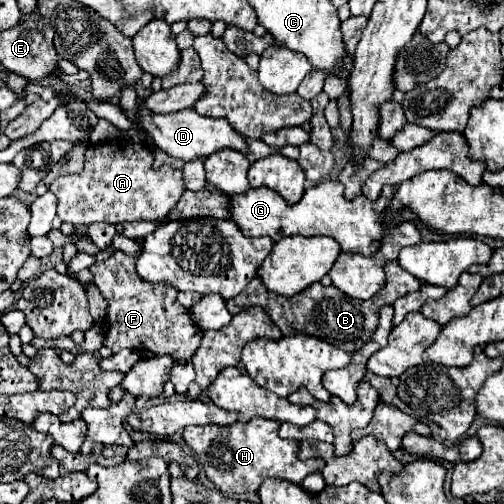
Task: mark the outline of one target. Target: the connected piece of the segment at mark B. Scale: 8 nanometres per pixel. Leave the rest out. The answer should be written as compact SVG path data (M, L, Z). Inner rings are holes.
M397 260L389 262L385 266L385 288L379 292L379 296L375 294L371 300L367 302L359 302L355 298L349 298L347 294L339 292L339 288L335 286L323 286L323 284L313 284L309 288L305 288L303 292L287 298L281 294L275 294L271 290L267 290L263 286L263 282L259 280L259 276L255 276L255 280L251 280L251 284L237 294L235 298L227 300L227 308L231 314L239 314L243 308L251 308L251 306L261 306L273 320L273 324L281 330L283 336L291 336L295 332L303 332L309 336L317 336L321 340L325 340L327 344L335 346L339 344L341 350L353 354L357 352L367 340L371 340L373 332L377 330L379 324L379 310L385 304L393 304L397 298L415 292L421 288L421 280L417 280L415 276L411 276L409 272L405 272Z

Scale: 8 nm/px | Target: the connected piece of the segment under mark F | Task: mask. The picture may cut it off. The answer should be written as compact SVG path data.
M115 252L103 262L95 262L91 268L93 282L107 300L107 336L105 346L113 352L123 348L151 350L157 356L171 356L177 364L171 370L171 382L179 394L187 392L187 386L195 380L191 356L201 344L203 332L191 322L189 310L177 302L177 290L163 284L147 284L135 272L135 258Z

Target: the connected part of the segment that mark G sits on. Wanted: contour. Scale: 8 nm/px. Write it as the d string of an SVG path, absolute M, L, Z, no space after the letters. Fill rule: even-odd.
M327 180L327 182L319 182L317 186L313 188L307 188L303 192L303 198L289 206L275 190L269 190L269 188L251 188L249 192L245 194L239 194L239 196L233 196L231 198L231 218L239 224L241 232L247 236L247 238L255 238L255 236L269 236L273 238L273 242L279 242L281 238L285 236L293 236L293 234L301 234L301 236L331 236L335 238L341 248L345 252L361 252L361 254L373 254L379 250L379 244L383 240L383 234L387 232L385 230L385 222L383 218L387 216L385 210L389 205L389 196L380 195L377 200L371 202L367 196L357 196L355 200L347 200L343 196L343 188L341 188L341 182L339 180Z

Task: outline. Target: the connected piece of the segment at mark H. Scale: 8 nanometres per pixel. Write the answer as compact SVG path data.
M251 418L247 424L235 422L231 426L187 426L183 440L195 452L207 478L225 494L257 492L265 478L289 480L301 484L305 476L323 470L323 460L299 460L299 442L279 436L281 422Z

